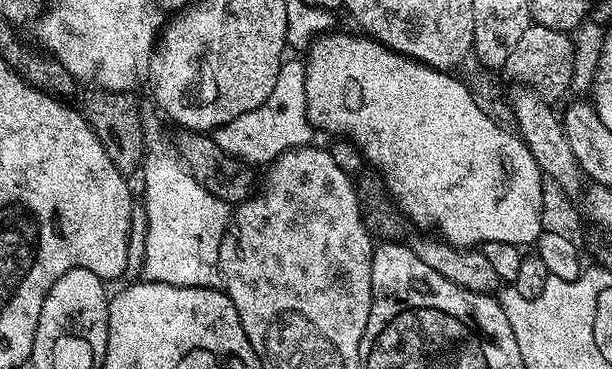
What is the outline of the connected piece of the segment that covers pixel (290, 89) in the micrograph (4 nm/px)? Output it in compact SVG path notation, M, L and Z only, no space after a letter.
M284 59L277 74L277 83L273 86L273 94L269 94L269 98L265 98L257 110L249 110L249 114L241 114L241 118L233 118L233 122L214 129L217 146L235 154L243 154L246 148L252 148L255 152L267 152L272 148L272 153L278 154L289 152L292 148L308 147L312 143L313 129L307 117L304 67L302 59Z

